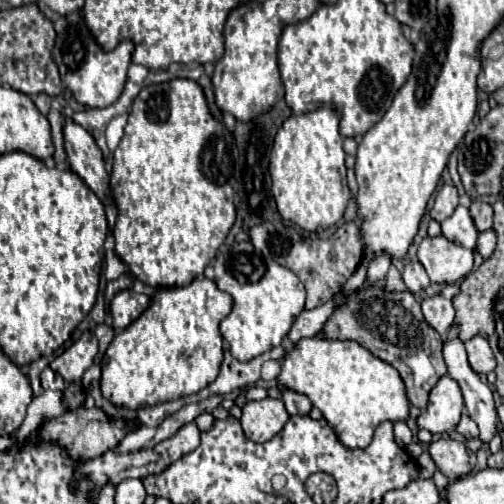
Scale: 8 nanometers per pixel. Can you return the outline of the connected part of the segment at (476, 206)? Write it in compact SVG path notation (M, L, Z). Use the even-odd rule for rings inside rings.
M474 200L472 206L470 206L470 216L472 216L474 226L476 226L478 232L486 232L486 230L492 228L494 212L492 212L492 206L490 204L484 204L484 202Z

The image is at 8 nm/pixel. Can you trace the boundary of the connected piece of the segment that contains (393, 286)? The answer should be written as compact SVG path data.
M394 265L390 266L389 271L386 274L386 286L384 289L396 292L407 290L401 278L400 271L398 271Z

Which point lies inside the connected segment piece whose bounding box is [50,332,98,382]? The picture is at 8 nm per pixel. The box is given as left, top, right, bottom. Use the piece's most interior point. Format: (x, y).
(72, 363)

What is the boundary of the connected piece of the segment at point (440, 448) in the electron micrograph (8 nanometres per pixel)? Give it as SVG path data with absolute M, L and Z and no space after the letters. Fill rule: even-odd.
M440 438L436 442L430 442L428 450L438 470L444 472L450 482L454 478L462 478L462 474L470 474L476 466L476 454L458 440Z

